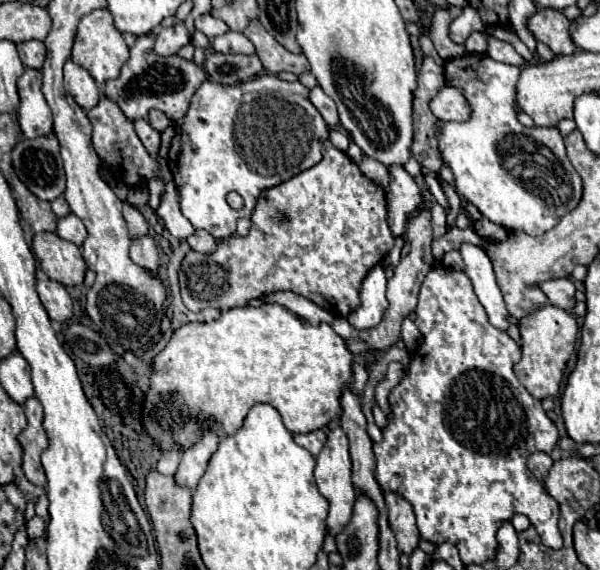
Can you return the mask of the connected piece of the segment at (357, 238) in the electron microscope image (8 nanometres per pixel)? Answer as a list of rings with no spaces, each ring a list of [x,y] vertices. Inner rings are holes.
[[[325,141],[323,159],[315,167],[301,171],[281,185],[261,191],[251,221],[247,237],[231,235],[221,239],[217,249],[209,255],[191,249],[183,257],[179,283],[183,303],[189,311],[199,313],[205,307],[227,311],[233,307],[245,307],[249,301],[277,291],[293,291],[317,305],[323,305],[323,309],[337,317],[347,317],[361,305],[359,289],[365,275],[393,249],[395,243],[387,225],[387,203],[381,187],[369,181],[359,167],[329,141]],[[283,213],[289,221],[283,221]]]

